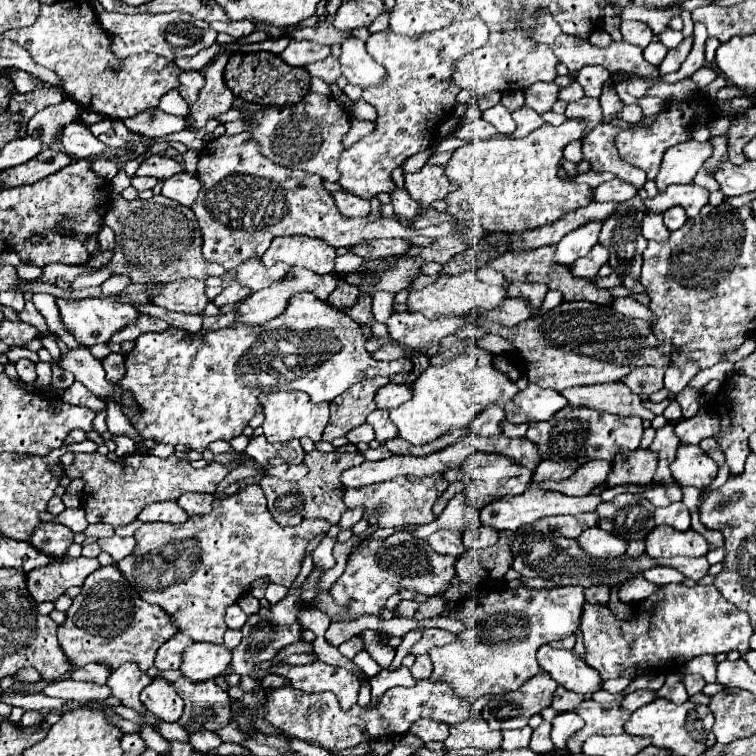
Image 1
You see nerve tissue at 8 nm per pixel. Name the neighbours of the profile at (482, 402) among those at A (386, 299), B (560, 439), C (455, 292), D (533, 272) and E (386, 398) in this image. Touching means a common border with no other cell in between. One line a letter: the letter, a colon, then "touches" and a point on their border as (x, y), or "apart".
A: apart
B: apart
C: apart
D: apart
E: touches (404, 401)

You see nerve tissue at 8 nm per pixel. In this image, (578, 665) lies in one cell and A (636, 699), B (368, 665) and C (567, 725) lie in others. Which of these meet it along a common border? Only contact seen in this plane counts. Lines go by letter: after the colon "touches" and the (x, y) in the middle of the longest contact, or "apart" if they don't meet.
A: apart
B: apart
C: apart

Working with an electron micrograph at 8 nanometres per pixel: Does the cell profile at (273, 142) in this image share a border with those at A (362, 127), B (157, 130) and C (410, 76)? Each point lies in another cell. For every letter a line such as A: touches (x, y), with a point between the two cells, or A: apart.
A: touches (345, 133)
B: apart
C: touches (337, 165)

